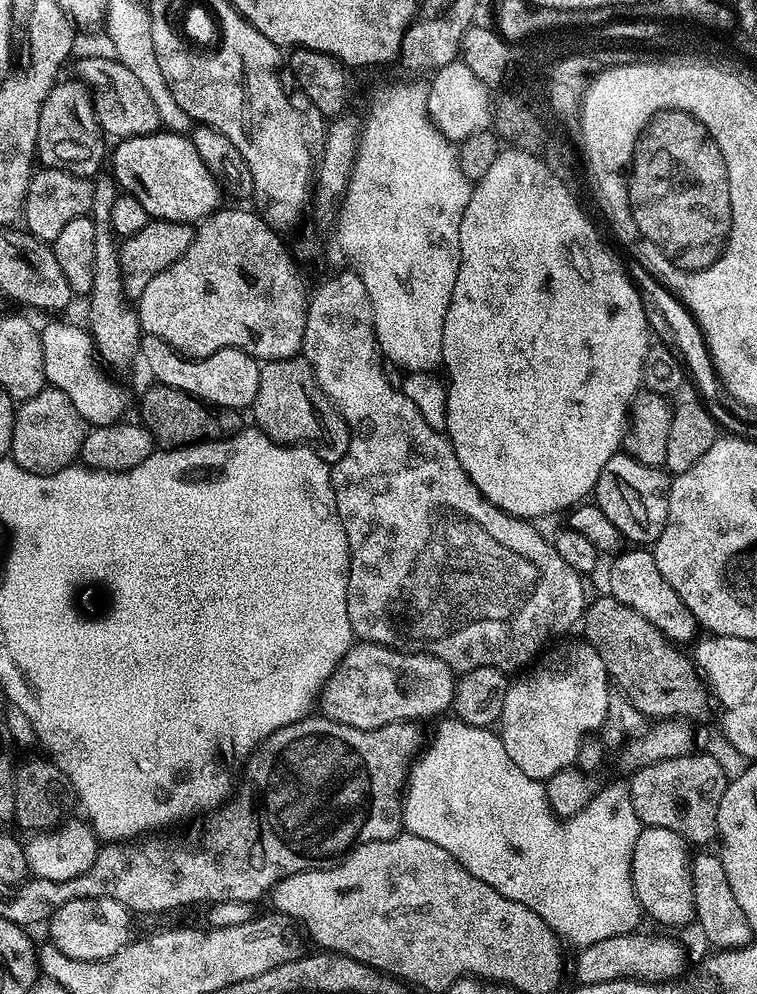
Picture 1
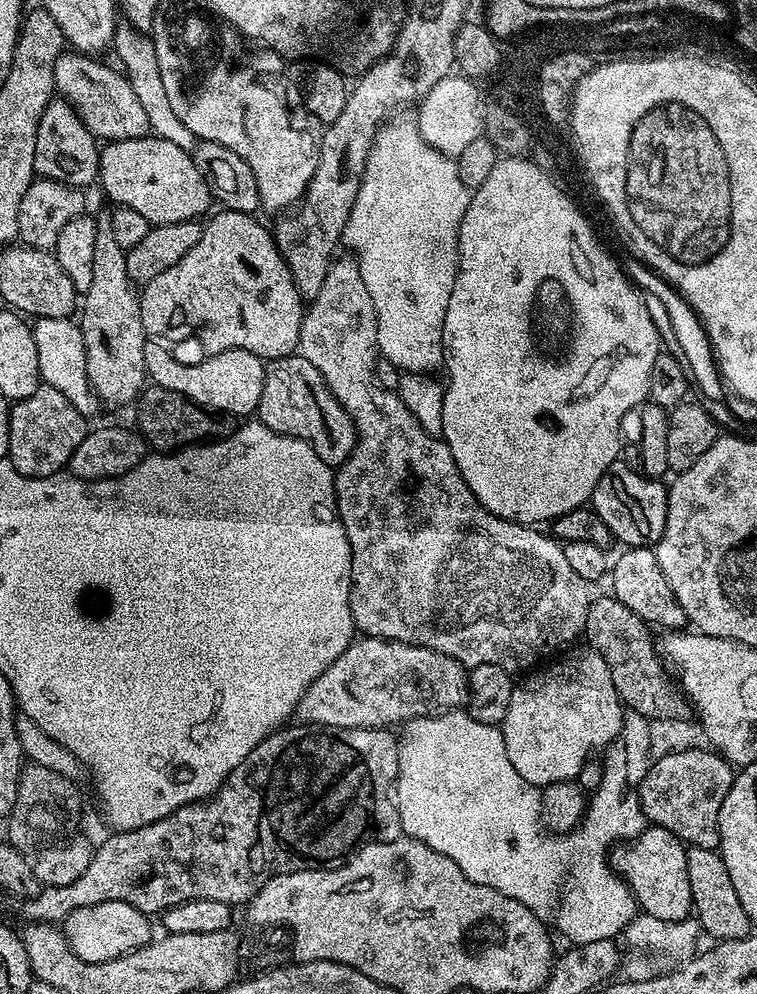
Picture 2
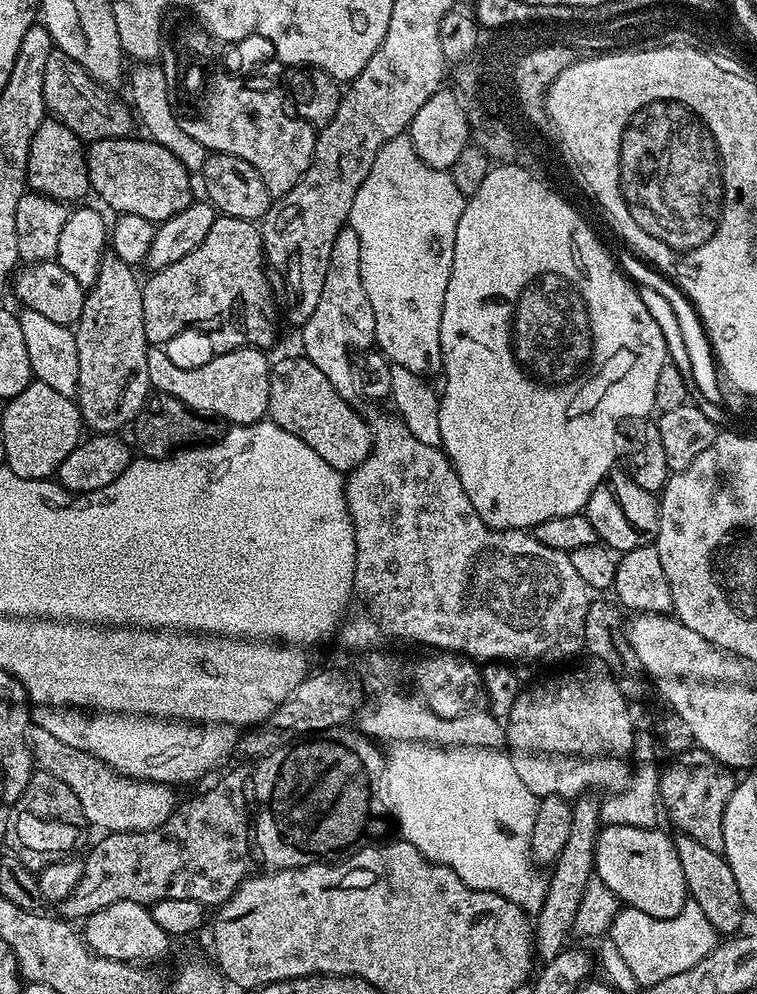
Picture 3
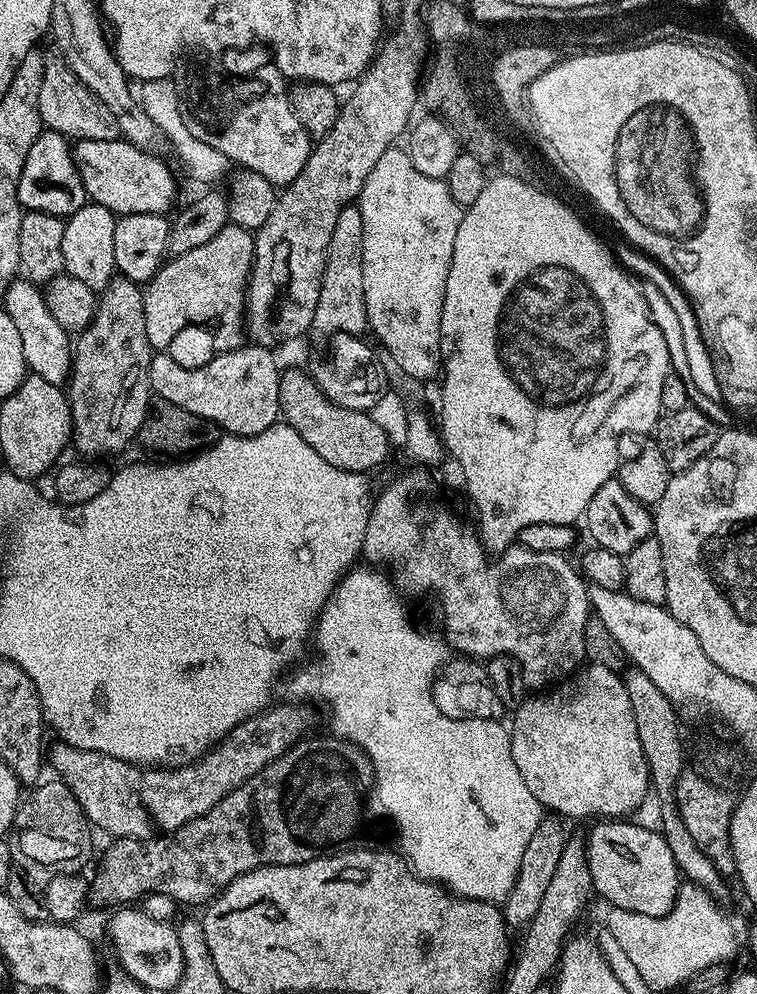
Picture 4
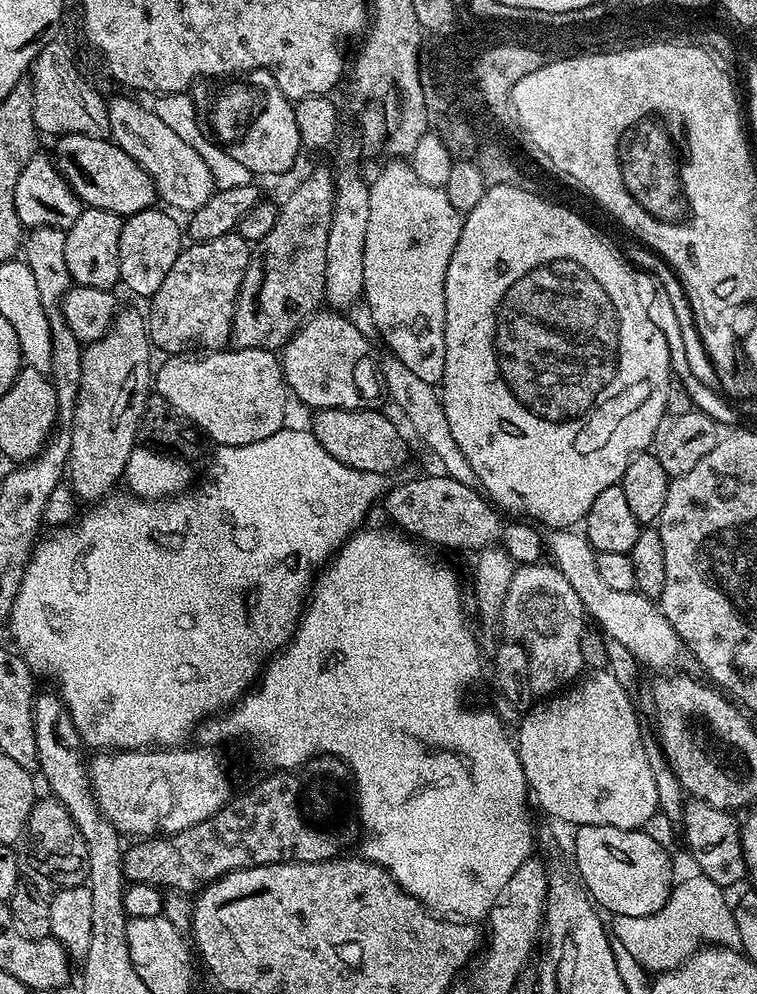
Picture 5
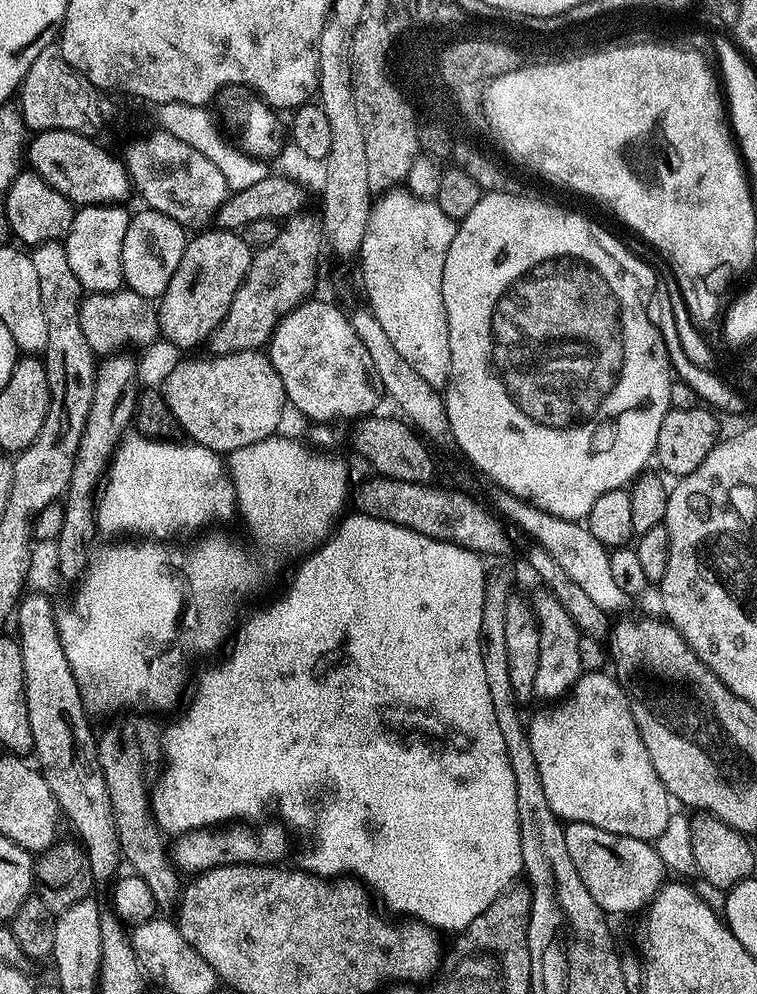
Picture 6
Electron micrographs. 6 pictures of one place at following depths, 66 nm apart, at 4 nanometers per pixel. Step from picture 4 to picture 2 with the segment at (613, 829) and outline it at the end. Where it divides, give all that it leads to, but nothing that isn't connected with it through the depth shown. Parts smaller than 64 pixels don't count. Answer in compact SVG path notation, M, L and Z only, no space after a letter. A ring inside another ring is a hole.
M648 826L645 827L644 831L640 833L639 836L636 837L635 840L631 841L627 845L628 853L624 856L624 872L622 868L622 876L623 879L626 881L629 888L632 889L632 897L636 899L637 905L645 913L653 915L654 918L664 919L666 922L674 922L677 923L679 920L687 920L689 917L693 915L693 902L691 896L691 886L690 886L690 879L689 875L687 874L687 852L688 848L686 847L683 840L677 838L674 834L670 834L670 830L666 830L665 828L661 828L659 826Z

